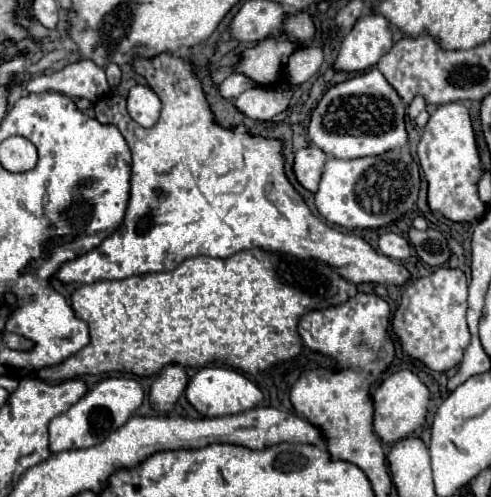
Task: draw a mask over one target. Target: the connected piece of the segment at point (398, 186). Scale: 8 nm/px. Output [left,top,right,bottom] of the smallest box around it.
[316,149,420,229]

